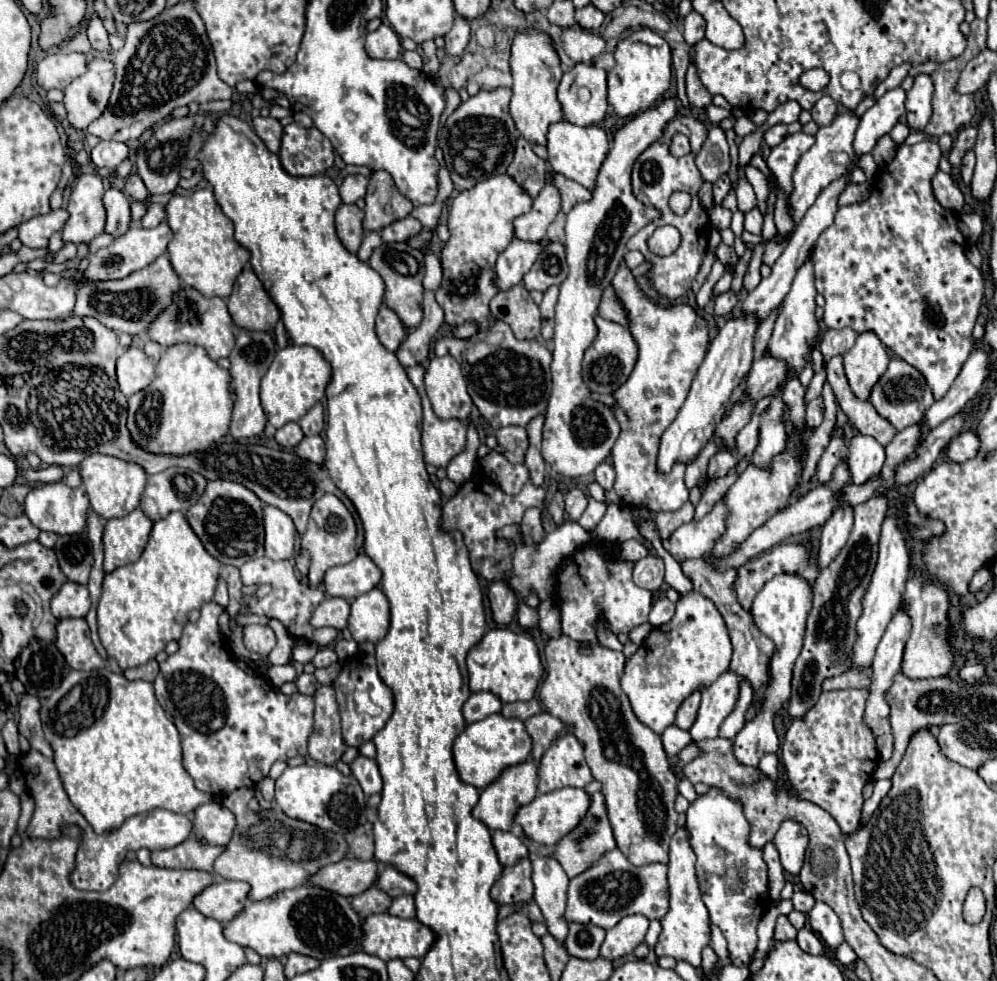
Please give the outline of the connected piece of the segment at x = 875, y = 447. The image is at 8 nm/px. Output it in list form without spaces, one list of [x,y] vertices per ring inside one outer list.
[[[855,435],[849,445],[849,469],[855,485],[869,481],[869,477],[877,477],[885,461],[885,447],[877,443],[873,437]]]

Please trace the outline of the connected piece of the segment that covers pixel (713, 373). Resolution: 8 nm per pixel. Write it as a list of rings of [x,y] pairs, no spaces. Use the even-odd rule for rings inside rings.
[[[739,315],[731,317],[717,333],[717,337],[711,341],[709,353],[699,367],[689,397],[685,405],[681,407],[679,415],[675,421],[667,427],[667,431],[661,437],[661,447],[657,455],[657,469],[659,471],[669,471],[675,461],[695,461],[699,451],[707,445],[709,437],[713,435],[715,425],[721,421],[725,405],[729,403],[731,391],[737,387],[741,377],[751,369],[753,363],[753,343],[755,343],[755,333],[759,325],[753,325],[753,321],[745,321],[745,317]]]

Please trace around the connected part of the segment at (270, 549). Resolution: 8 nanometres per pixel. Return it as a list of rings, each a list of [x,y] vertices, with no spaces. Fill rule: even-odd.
[[[265,505],[265,555],[269,559],[291,559],[295,553],[295,525],[289,515]]]

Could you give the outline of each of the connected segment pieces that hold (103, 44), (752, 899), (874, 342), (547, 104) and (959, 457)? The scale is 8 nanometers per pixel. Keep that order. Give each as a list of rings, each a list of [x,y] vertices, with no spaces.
[[[93,15],[89,21],[87,21],[87,37],[89,37],[89,41],[91,41],[91,47],[95,49],[95,51],[109,51],[111,47],[109,47],[109,33],[105,31],[105,27],[103,27],[103,23],[101,23],[101,19],[97,17],[97,15]]]
[[[709,789],[691,803],[685,829],[689,829],[689,841],[695,855],[713,855],[713,865],[707,865],[709,869],[705,869],[705,877],[701,879],[701,899],[709,911],[711,923],[725,935],[735,965],[745,965],[757,945],[757,923],[767,907],[771,907],[763,849],[753,849],[753,845],[749,845],[749,821],[745,811],[739,801],[725,797],[721,789]]]
[[[871,331],[857,335],[857,343],[843,355],[845,375],[851,391],[861,399],[869,401],[869,393],[889,365],[889,355],[879,337]]]
[[[541,31],[517,33],[511,47],[511,73],[513,73],[513,97],[511,97],[511,117],[525,141],[535,145],[545,145],[545,133],[549,125],[563,121],[561,105],[557,101],[557,85],[561,81],[559,57],[551,45],[549,35]]]
[[[967,431],[967,433],[957,435],[957,437],[945,447],[945,455],[947,455],[947,459],[961,463],[961,461],[967,461],[967,459],[975,457],[977,449],[979,449],[979,439],[977,439],[977,435],[971,433],[971,431]]]

